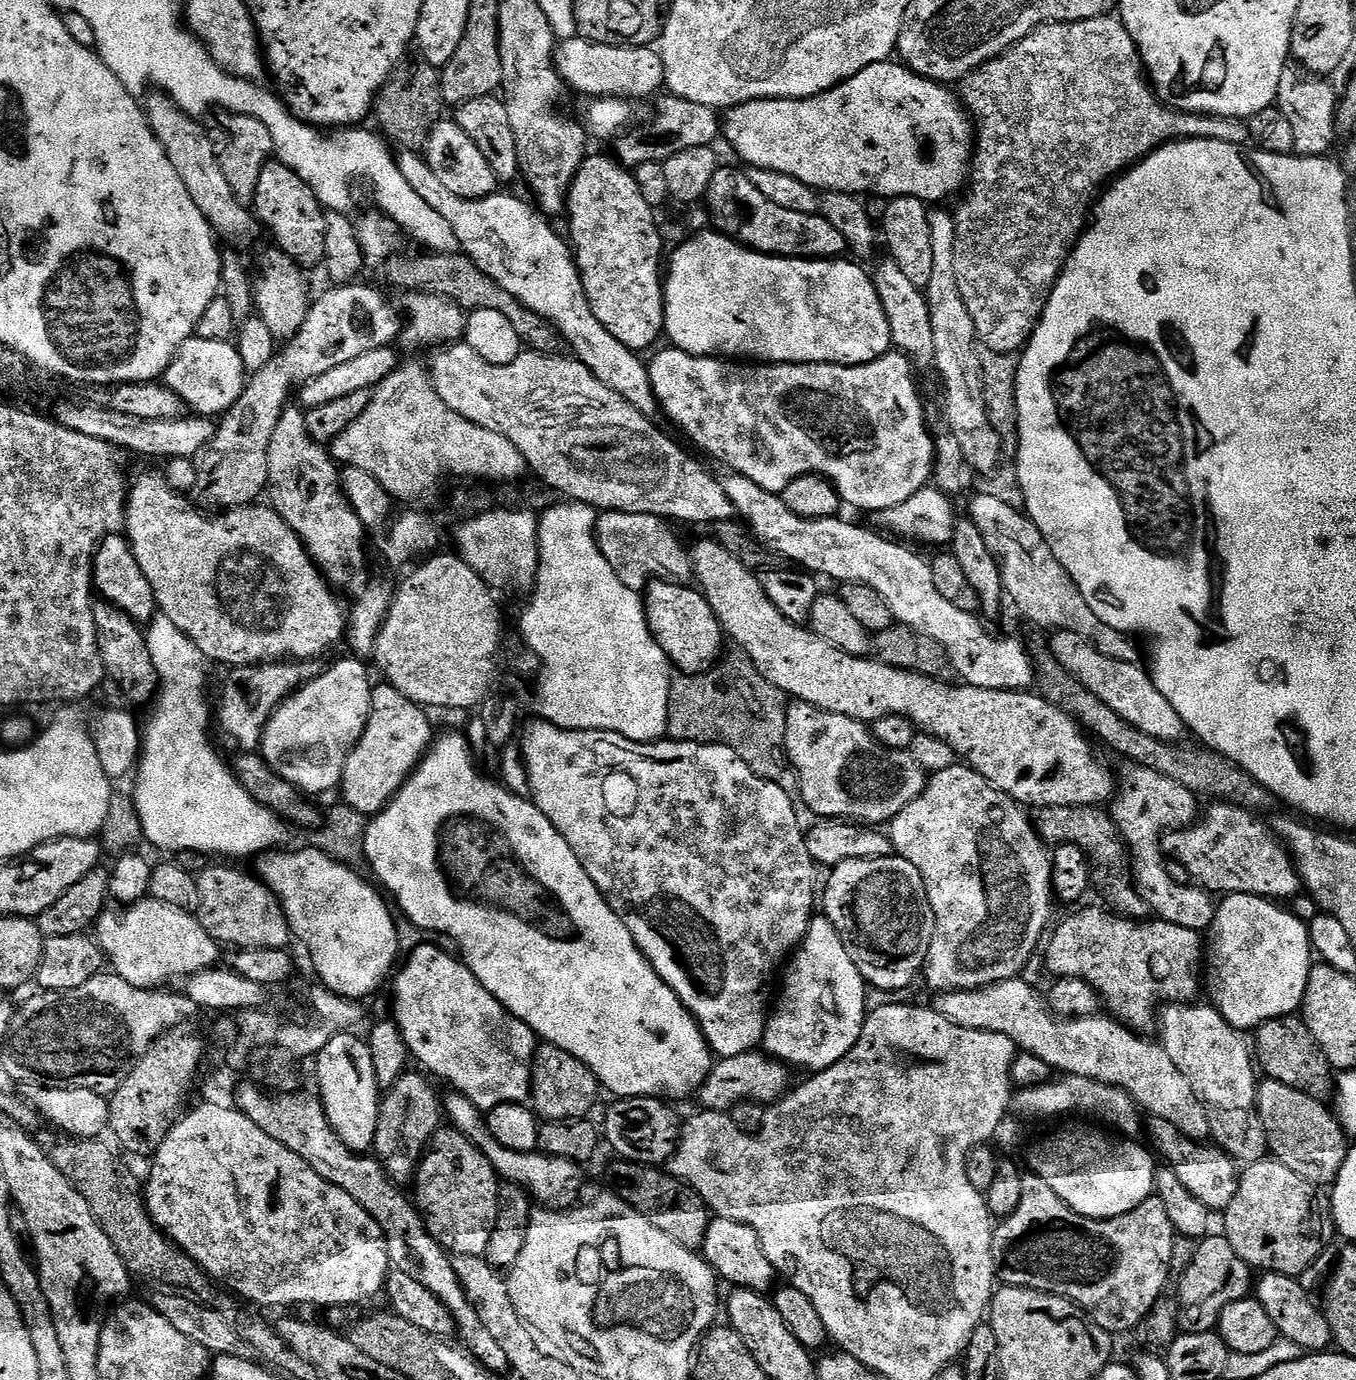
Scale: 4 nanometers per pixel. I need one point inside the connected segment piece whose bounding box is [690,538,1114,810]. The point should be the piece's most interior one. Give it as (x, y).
(1027, 748)

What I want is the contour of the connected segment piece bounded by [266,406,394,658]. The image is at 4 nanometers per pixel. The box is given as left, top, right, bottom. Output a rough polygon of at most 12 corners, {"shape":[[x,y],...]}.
{"shape":[[285,408],[266,496],[333,589],[346,644],[376,651],[394,588],[368,573],[366,524],[331,451]]}

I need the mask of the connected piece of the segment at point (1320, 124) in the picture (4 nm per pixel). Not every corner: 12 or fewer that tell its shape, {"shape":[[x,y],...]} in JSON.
{"shape":[[1299,66],[1284,69],[1275,107],[1295,155],[1328,156],[1338,92]]}

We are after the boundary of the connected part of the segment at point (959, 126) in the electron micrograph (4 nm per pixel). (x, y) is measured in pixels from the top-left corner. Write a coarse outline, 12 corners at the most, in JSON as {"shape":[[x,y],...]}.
{"shape":[[866,66],[727,109],[745,165],[944,202],[974,128],[951,87]]}

